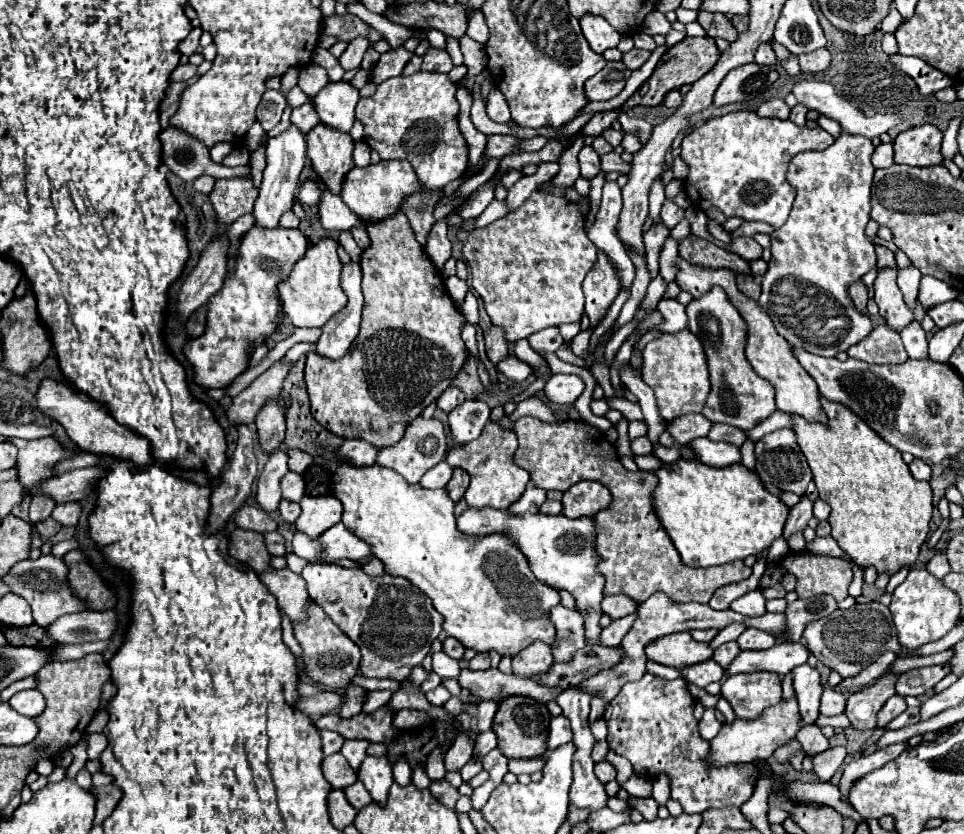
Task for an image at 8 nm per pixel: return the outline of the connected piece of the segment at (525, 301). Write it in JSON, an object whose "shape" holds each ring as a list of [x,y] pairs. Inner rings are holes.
{"shape":[[[537,190],[509,216],[489,224],[487,228],[477,228],[469,232],[469,238],[463,246],[463,258],[471,270],[471,284],[483,298],[483,306],[491,316],[491,322],[505,328],[507,340],[511,344],[519,338],[529,338],[531,334],[549,326],[581,322],[581,282],[597,262],[597,248],[593,248],[593,242],[585,236],[583,224],[585,220],[575,202]]]}

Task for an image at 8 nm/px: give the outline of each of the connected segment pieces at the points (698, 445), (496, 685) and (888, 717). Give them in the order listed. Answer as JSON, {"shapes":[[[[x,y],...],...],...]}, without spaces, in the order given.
{"shapes":[[[[701,438],[693,440],[691,448],[695,450],[701,462],[711,466],[731,466],[733,462],[741,462],[739,448],[729,442],[713,442],[709,438]]],[[[467,668],[459,676],[461,688],[467,688],[473,696],[479,696],[481,700],[495,700],[501,702],[507,696],[527,696],[537,702],[549,702],[555,700],[563,688],[549,688],[535,680],[525,680],[521,676],[507,676],[499,670],[485,670],[485,672],[469,672]]],[[[891,696],[887,702],[885,702],[885,706],[881,708],[881,712],[879,712],[879,728],[885,728],[895,716],[899,716],[903,710],[907,708],[907,704],[905,704],[905,698],[901,698],[901,696]]]]}

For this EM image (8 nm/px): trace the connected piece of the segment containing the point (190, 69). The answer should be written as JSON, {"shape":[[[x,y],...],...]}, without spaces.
{"shape":[[[181,64],[181,66],[177,66],[177,68],[171,72],[169,80],[171,80],[171,82],[187,82],[187,80],[191,80],[191,78],[195,76],[195,72],[197,72],[195,66],[191,66],[191,64]]]}

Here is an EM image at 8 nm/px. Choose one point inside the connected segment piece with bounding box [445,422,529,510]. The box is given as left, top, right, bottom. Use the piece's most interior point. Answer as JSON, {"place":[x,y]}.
{"place":[496,482]}

